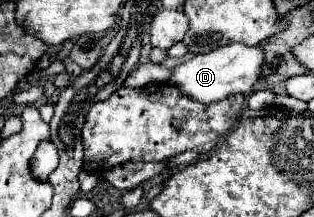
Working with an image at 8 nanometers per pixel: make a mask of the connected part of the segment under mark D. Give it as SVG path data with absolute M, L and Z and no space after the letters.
M235 42L207 54L197 54L195 58L175 66L171 70L171 76L167 78L167 84L179 88L181 94L187 94L187 98L195 102L215 104L235 94L249 94L259 78L261 64L263 64L263 50L259 46L245 46L241 42Z

